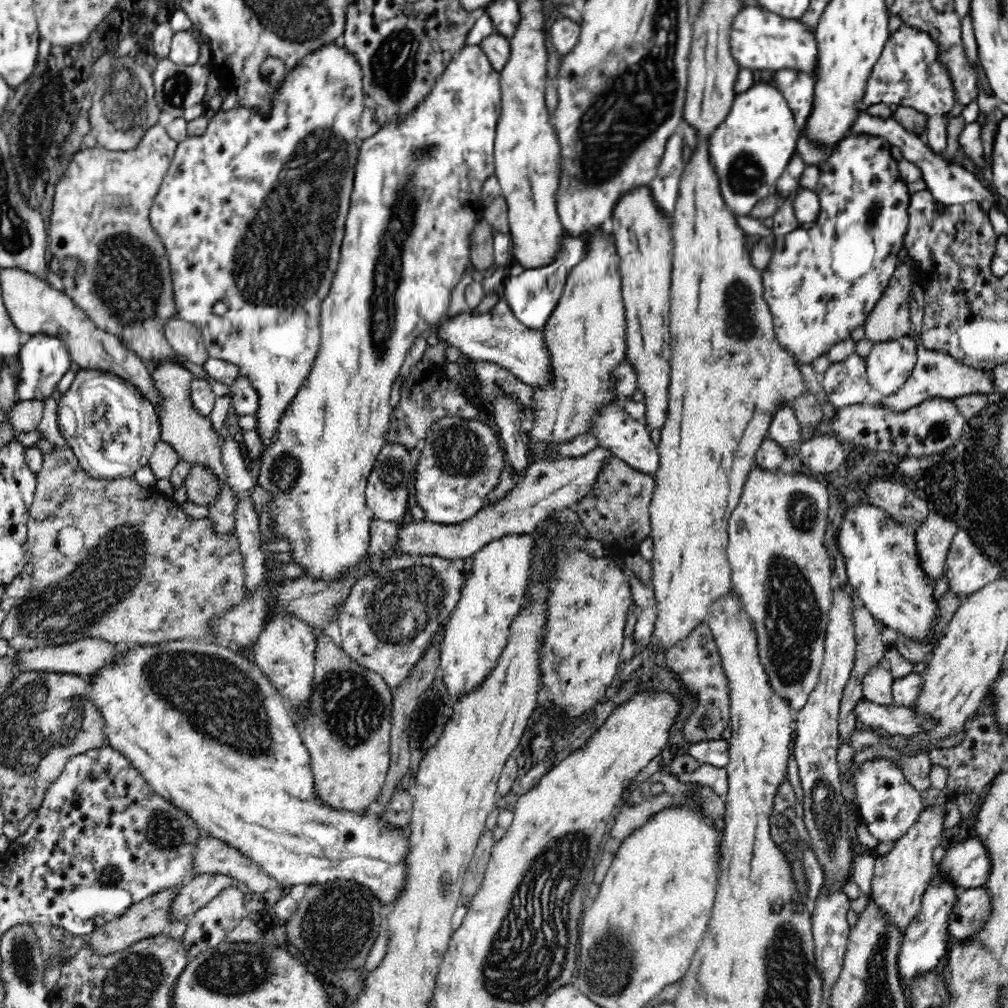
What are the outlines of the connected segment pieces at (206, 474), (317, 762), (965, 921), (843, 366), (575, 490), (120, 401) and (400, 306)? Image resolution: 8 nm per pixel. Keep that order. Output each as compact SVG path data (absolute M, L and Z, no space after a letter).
M195 463L190 474L186 476L184 485L187 490L187 500L210 508L218 496L222 494L222 486L224 481L212 471L212 468L206 467L203 464Z
M324 632L317 638L314 690L310 694L312 726L306 722L304 744L312 756L314 789L326 805L335 809L362 812L378 796L387 780L390 768L390 728L392 728L393 690L377 672L360 667L346 657L341 646L336 646Z
M986 885L963 889L950 914L948 933L964 939L982 932L992 914L992 893Z
M856 352L827 366L821 386L836 410L861 403L868 396L871 387L866 369L865 359Z
M600 445L586 456L580 458L558 458L558 460L538 460L536 464L531 464L520 477L519 481L515 481L514 486L509 490L509 493L503 497L497 498L495 501L486 502L478 512L465 520L459 525L439 525L432 523L430 520L415 521L409 519L402 523L404 528L398 530L398 549L402 553L408 553L416 556L426 556L433 554L440 558L450 560L465 559L471 557L482 546L488 544L495 538L500 538L509 534L533 535L536 531L536 526L540 522L544 522L550 514L564 510L564 508L574 507L580 500L584 500L588 493L594 488L594 482L598 480L602 468L606 466L606 462L612 458L614 454L606 447Z
M79 368L70 388L60 394L57 410L59 431L72 452L80 468L92 478L112 481L133 477L140 468L149 464L154 447L161 439L161 423L153 405L142 397L133 384L108 372Z
M466 45L466 48L462 48L460 50L460 54L456 54L454 56L454 60L446 66L446 70L442 72L442 76L438 78L438 82L434 84L434 88L432 88L430 94L428 94L428 98L426 98L426 102L422 102L422 106L420 106L416 111L413 112L413 114L408 119L403 119L402 123L391 123L387 128L384 128L383 130L380 130L373 138L368 138L366 141L363 142L362 145L359 146L359 154L357 158L357 165L355 169L355 178L353 183L353 190L351 194L351 200L350 200L350 208L349 212L347 214L347 219L345 222L345 234L343 238L343 244L341 247L341 256L339 258L339 263L335 272L335 277L332 282L332 286L330 289L330 292L326 295L326 298L322 300L321 302L321 341L320 346L316 355L316 358L314 359L312 368L310 368L310 372L306 375L305 381L302 382L300 385L300 390L298 390L298 393L293 398L292 401L290 401L290 404L286 407L286 410L284 413L282 413L282 416L279 418L277 427L275 428L275 431L273 432L273 437L271 438L271 441L269 442L269 445L266 445L260 452L257 460L259 463L257 464L257 468L254 472L255 477L255 486L259 486L262 490L265 490L267 494L270 495L269 501L263 506L265 508L265 514L269 514L269 518L271 518L271 530L273 530L273 533L275 534L276 539L285 540L290 545L290 556L293 560L294 564L298 564L298 566L302 569L302 574L298 578L311 578L312 580L315 580L316 582L329 582L329 584L332 584L332 582L338 582L338 580L344 580L346 578L346 575L348 572L354 572L354 568L358 568L366 558L368 558L368 554L371 554L370 552L370 526L372 526L372 518L373 518L373 512L368 508L368 505L366 504L365 499L365 490L366 485L368 482L368 478L370 476L371 470L373 469L373 464L377 460L378 454L380 454L380 451L382 448L387 444L386 442L386 435L390 426L391 421L391 410L393 407L390 405L390 392L392 384L394 384L394 378L396 378L400 367L402 366L402 362L404 362L404 357L408 352L408 349L410 348L410 344L414 342L414 339L420 332L424 332L424 330L428 330L430 326L437 323L442 312L444 312L448 308L448 302L450 302L450 292L452 292L453 286L456 286L458 284L458 281L460 278L462 278L464 268L466 266L471 266L470 264L470 239L469 234L471 233L471 230L473 229L473 224L476 218L482 217L484 212L484 204L481 202L481 188L484 185L484 182L495 173L495 160L494 160L494 150L495 150L495 137L496 137L496 130L498 127L499 119L502 117L502 89L500 89L500 73L492 66L492 63L490 62L490 59L488 59L488 55L482 51L482 47L480 45Z

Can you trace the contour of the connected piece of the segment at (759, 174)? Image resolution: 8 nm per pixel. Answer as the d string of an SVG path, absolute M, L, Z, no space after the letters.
M773 83L754 84L750 90L737 93L734 98L730 114L726 121L712 136L709 145L710 159L719 175L720 189L726 205L737 216L749 216L758 201L766 198L769 192L775 188L778 178L785 170L790 158L797 151L798 128L792 111L788 107L787 100Z

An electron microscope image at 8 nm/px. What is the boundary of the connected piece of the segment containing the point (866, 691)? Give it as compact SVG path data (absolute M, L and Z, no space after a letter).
M883 661L874 669L868 670L868 673L862 678L863 698L874 704L888 706L893 704L894 695L892 695L892 684L895 679L892 673L886 669Z

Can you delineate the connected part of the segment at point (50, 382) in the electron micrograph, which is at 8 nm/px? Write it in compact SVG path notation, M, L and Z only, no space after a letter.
M44 332L26 336L19 354L21 382L16 389L16 402L29 398L44 400L50 396L62 375L69 369L71 361L68 345L60 337Z

